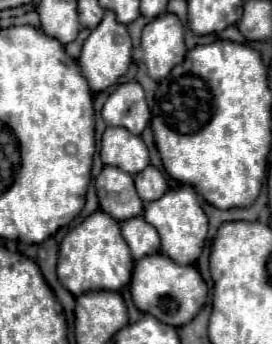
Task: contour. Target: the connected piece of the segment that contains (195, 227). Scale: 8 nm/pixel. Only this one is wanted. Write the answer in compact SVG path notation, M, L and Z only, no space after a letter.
M180 187L176 191L170 189L158 201L148 203L144 209L144 219L156 227L164 255L172 257L172 261L176 261L178 265L194 265L198 261L208 235L208 217L200 207L198 195L192 187Z

